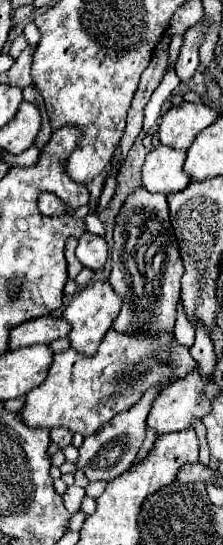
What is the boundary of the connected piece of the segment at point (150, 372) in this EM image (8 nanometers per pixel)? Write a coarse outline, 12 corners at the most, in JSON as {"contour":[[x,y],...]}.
{"contour":[[174,333],[56,353],[30,427],[86,437],[198,363]]}

